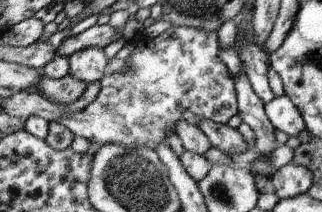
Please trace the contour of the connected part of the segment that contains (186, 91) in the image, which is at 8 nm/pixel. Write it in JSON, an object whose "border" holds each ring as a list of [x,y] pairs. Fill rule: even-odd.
{"border":[[[172,24],[162,34],[154,37],[154,47],[150,37],[137,36],[129,41],[133,50],[123,72],[110,72],[101,81],[96,99],[78,113],[59,119],[75,136],[83,137],[91,143],[120,144],[131,148],[150,147],[153,150],[160,144],[168,144],[166,131],[176,133],[179,122],[186,122],[195,128],[203,120],[227,124],[233,115],[239,113],[236,81],[220,55],[221,45],[216,32],[207,32],[190,26]]]}

